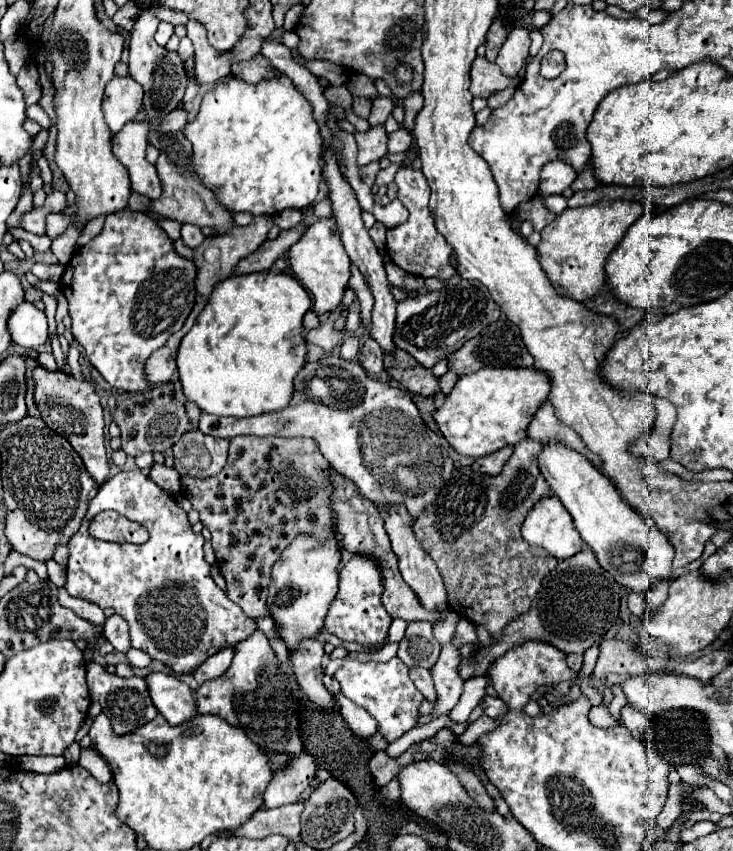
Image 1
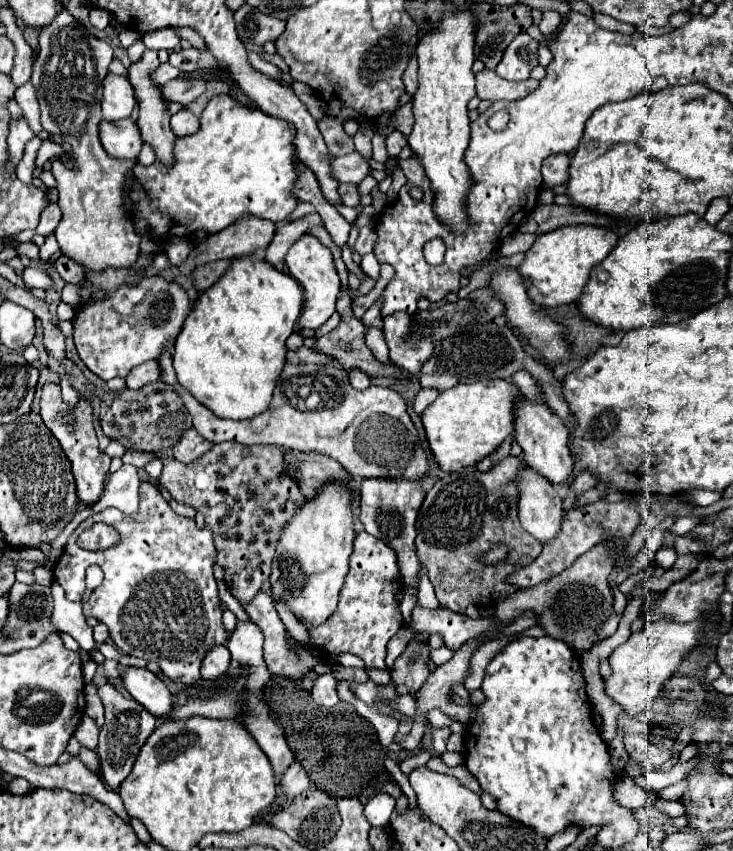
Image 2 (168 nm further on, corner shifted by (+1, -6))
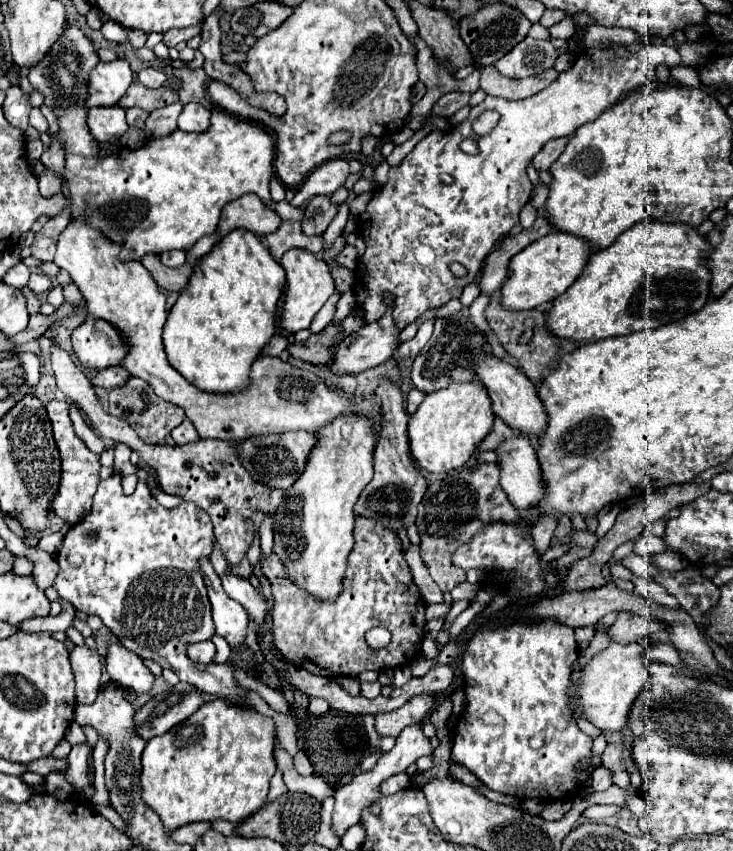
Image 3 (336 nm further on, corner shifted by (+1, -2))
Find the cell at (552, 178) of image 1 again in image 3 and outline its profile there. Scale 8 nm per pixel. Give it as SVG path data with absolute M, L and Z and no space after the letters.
M568 138L550 140L550 142L548 142L548 144L534 156L534 160L532 160L534 168L536 168L536 170L548 170L548 168L560 158L560 154L564 152L566 142L568 142Z

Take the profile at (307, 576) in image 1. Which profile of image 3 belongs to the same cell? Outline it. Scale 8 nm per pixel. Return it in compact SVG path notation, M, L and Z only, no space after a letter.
M340 418L332 426L324 426L318 434L316 450L308 458L304 474L296 480L296 486L286 490L286 500L280 504L274 518L274 554L286 566L288 578L304 592L320 602L334 602L342 592L342 580L348 568L348 556L354 546L354 504L366 484L372 480L372 452L374 452L374 432L366 418Z

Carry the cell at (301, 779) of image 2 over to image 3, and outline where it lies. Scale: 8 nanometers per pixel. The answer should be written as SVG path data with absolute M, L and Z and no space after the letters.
M298 750L298 754L294 756L294 766L296 766L296 770L298 770L300 776L310 776L312 774L312 766L310 766L304 750Z

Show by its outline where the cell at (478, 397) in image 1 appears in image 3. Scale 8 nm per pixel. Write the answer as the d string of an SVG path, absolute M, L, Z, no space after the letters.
M480 382L452 384L436 394L426 394L424 402L410 416L408 438L412 458L428 472L448 472L464 466L476 452L478 444L490 434L494 424L492 402L488 390Z

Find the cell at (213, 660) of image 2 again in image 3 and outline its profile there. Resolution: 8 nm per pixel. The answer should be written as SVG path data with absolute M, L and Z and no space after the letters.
M208 640L208 642L198 642L192 644L188 648L188 658L192 658L192 662L200 662L200 664L212 664L216 656L216 646Z

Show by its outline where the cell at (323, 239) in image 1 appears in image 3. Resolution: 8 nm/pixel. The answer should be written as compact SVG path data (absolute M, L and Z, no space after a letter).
M296 248L296 250L288 250L284 254L284 258L280 260L280 264L286 270L286 290L284 290L284 300L280 304L280 326L290 330L290 332L300 332L304 328L310 328L316 312L324 306L324 302L330 298L330 294L334 292L334 278L330 274L328 264L316 256L310 250L304 248Z

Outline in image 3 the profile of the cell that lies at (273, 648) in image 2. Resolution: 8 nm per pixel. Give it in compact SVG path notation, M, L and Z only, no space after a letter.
M216 548L212 552L212 558L210 558L214 570L218 572L220 580L222 580L222 586L226 590L226 594L236 600L238 604L242 604L248 612L248 616L254 620L256 624L256 632L262 630L264 626L264 620L266 620L266 614L268 614L268 604L264 600L264 596L246 580L246 578L238 578L234 574L230 574L230 566L228 562L224 562L224 556L220 554L220 548Z

